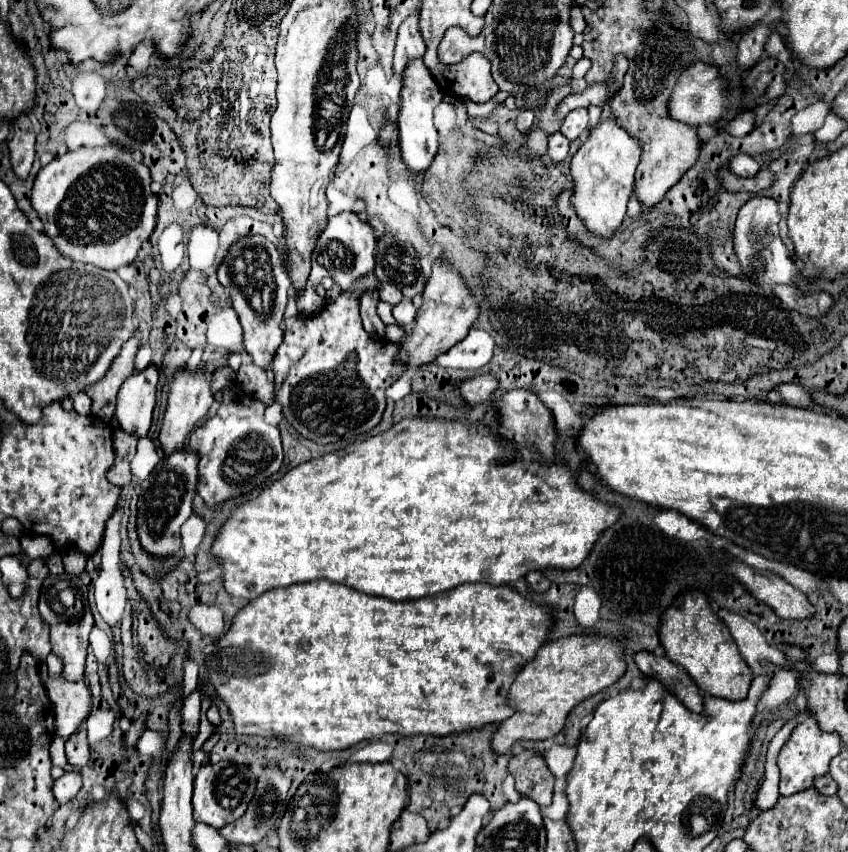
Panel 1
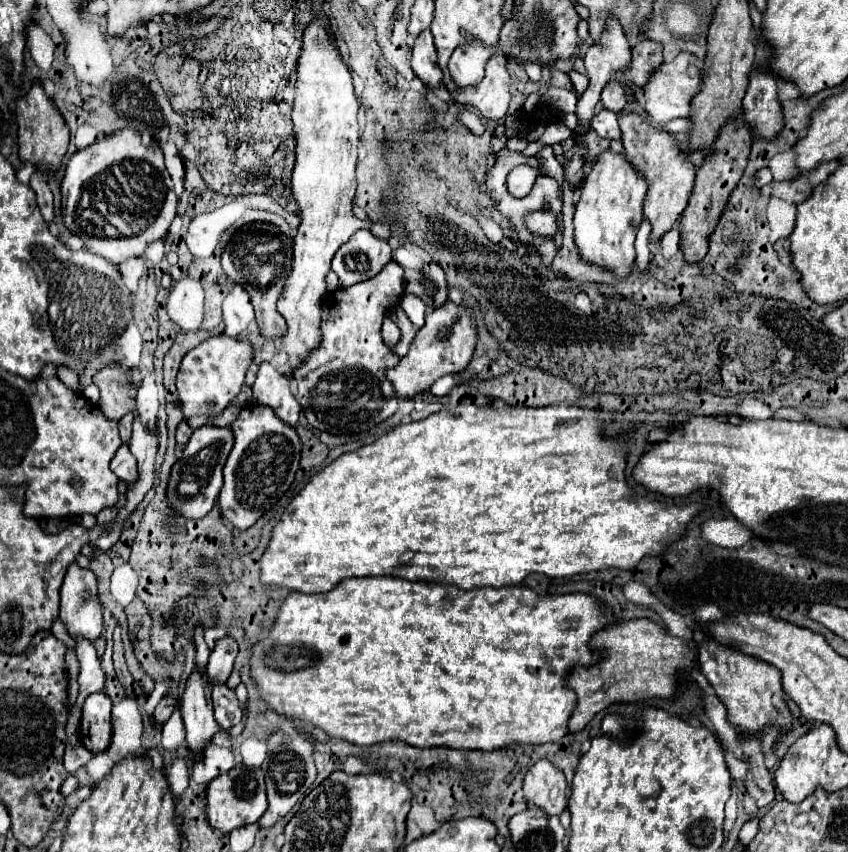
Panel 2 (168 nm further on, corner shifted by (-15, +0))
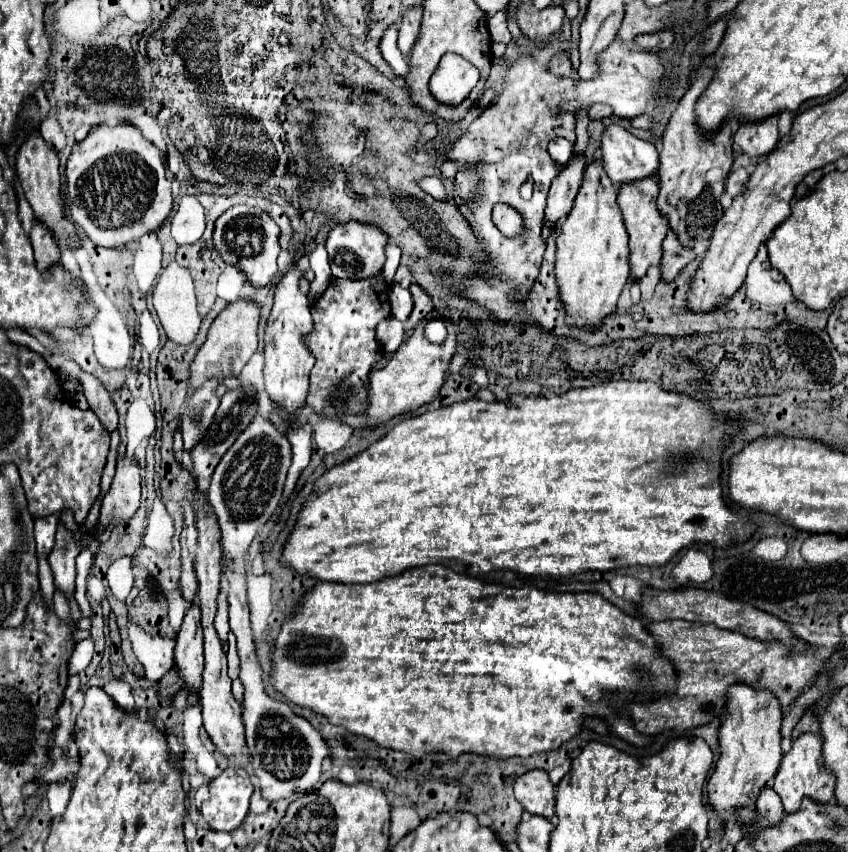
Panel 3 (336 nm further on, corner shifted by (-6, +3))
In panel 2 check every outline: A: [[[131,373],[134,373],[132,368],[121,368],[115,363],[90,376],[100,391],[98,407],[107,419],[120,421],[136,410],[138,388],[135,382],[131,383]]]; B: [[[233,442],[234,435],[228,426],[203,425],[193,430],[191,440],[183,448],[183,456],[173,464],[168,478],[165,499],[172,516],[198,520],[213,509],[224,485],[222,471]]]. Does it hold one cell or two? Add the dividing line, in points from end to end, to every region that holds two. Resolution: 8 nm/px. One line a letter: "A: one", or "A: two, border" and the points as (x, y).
A: one
B: one

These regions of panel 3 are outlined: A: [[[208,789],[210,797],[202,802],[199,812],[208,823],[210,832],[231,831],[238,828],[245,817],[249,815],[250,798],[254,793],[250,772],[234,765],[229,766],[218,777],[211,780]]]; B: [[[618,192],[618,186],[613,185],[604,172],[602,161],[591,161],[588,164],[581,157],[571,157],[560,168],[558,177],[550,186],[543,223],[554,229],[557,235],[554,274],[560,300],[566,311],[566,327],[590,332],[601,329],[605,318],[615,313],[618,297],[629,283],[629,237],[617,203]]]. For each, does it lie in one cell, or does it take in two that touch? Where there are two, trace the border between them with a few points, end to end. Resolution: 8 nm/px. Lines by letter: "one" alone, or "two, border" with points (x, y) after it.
A: one
B: two, border (588, 164), (584, 168), (582, 181), (571, 209), (554, 229)

